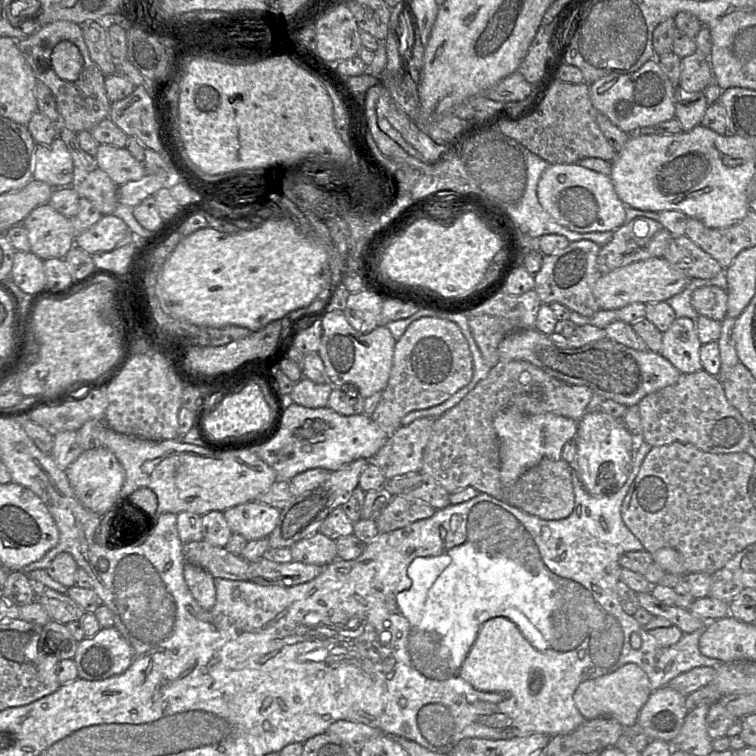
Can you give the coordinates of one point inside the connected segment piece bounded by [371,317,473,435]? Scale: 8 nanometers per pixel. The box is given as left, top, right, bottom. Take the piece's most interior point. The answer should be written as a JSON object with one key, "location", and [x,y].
{"location":[432,361]}

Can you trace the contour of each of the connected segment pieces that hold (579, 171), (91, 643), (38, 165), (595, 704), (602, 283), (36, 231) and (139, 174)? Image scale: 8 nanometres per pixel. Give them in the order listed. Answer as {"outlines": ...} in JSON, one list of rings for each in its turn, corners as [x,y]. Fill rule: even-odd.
{"outlines":[[[[551,164],[538,181],[537,198],[558,224],[577,233],[614,231],[626,218],[626,205],[617,196],[610,176],[577,164]]],[[[114,626],[101,628],[93,637],[78,642],[73,660],[79,678],[103,680],[129,668],[132,649]]],[[[60,137],[50,144],[36,144],[33,179],[59,188],[71,186],[73,175],[72,156]]],[[[628,663],[613,673],[581,682],[573,694],[573,700],[587,720],[611,717],[624,727],[629,727],[637,722],[639,712],[651,693],[650,681],[645,671],[635,663]]],[[[650,258],[601,275],[594,285],[593,295],[600,309],[619,310],[634,302],[646,304],[666,301],[681,292],[689,280],[691,279],[664,258]]],[[[49,203],[33,209],[22,225],[27,230],[31,252],[43,261],[64,259],[75,245],[73,219],[60,214]]],[[[100,144],[95,159],[117,186],[138,181],[146,175],[143,164],[138,162],[126,147]]]]}

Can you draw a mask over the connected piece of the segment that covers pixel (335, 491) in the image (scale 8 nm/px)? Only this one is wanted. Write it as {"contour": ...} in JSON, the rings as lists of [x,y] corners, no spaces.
{"contour":[[[358,459],[345,467],[330,472],[329,477],[317,488],[307,491],[280,511],[278,522],[268,536],[269,549],[291,547],[296,542],[319,532],[323,520],[337,507],[341,507],[352,491],[358,487],[360,474],[367,467],[369,460]]]}

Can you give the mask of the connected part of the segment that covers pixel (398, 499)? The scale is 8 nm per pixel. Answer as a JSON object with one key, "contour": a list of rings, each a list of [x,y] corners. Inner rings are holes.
{"contour":[[[394,496],[375,522],[379,533],[387,533],[429,518],[435,512],[434,507],[421,499],[412,496]]]}

